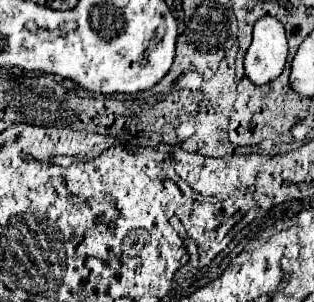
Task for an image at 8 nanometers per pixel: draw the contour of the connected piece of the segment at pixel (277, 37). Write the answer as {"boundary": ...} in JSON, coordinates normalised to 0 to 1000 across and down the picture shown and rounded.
{"boundary":[[[841,53],[809,79],[809,132],[777,185],[783,252],[809,278],[847,278],[892,252],[917,185],[911,113],[898,73]]]}

